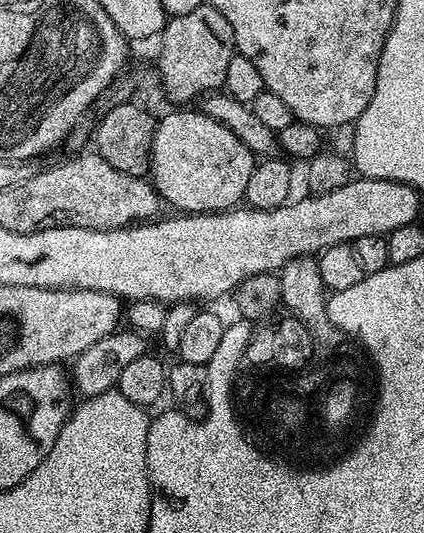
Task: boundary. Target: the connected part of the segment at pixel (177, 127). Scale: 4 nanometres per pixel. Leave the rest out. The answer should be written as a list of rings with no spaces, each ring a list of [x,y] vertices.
[[[178,107],[175,113],[166,113],[157,118],[154,126],[154,138],[152,139],[152,151],[150,152],[150,171],[152,184],[158,190],[159,197],[167,206],[175,205],[175,210],[183,214],[191,213],[220,213],[227,209],[233,209],[246,196],[248,187],[248,175],[252,175],[256,164],[254,154],[228,131],[216,119],[199,111],[194,107]]]

